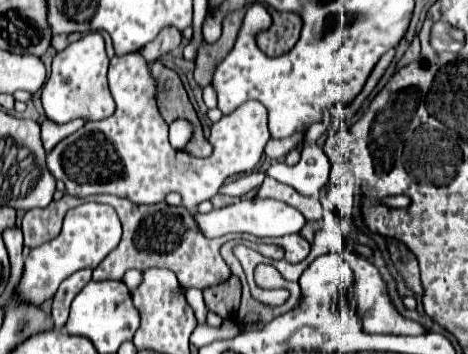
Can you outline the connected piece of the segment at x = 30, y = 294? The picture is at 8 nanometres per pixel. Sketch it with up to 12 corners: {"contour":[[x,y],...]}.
{"contour":[[84,203],[26,257],[18,295],[44,303],[120,243],[110,205]]}

